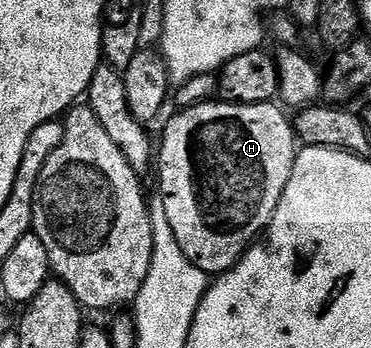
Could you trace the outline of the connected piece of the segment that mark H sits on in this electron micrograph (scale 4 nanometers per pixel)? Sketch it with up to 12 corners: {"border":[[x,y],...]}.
{"border":[[277,103],[192,105],[156,152],[180,250],[217,278],[296,170]]}

